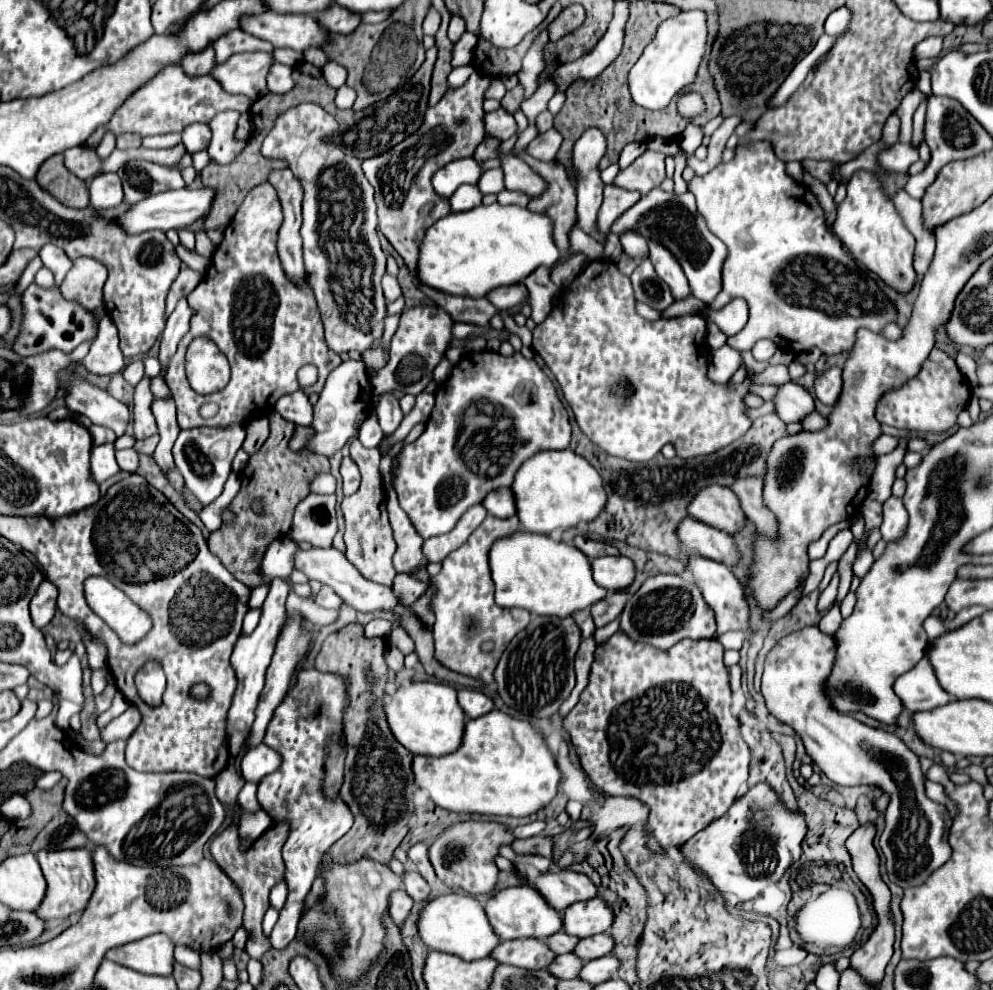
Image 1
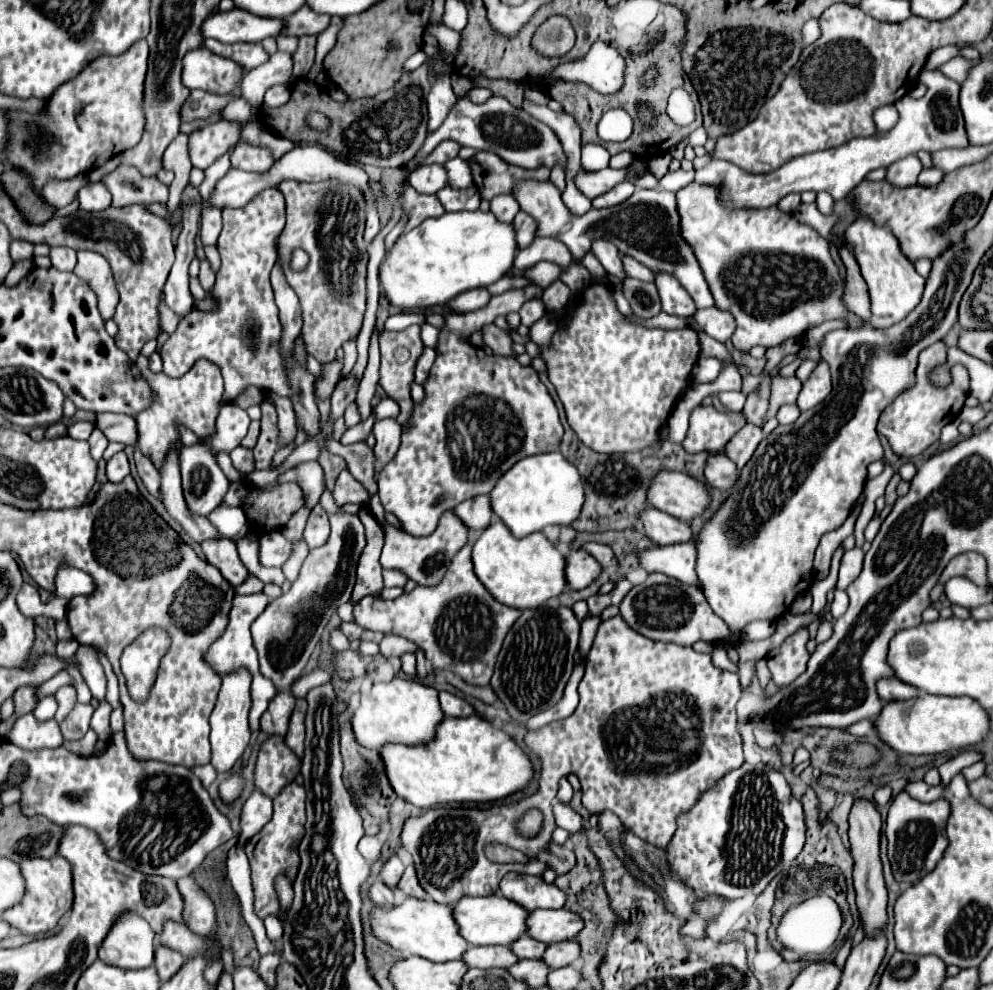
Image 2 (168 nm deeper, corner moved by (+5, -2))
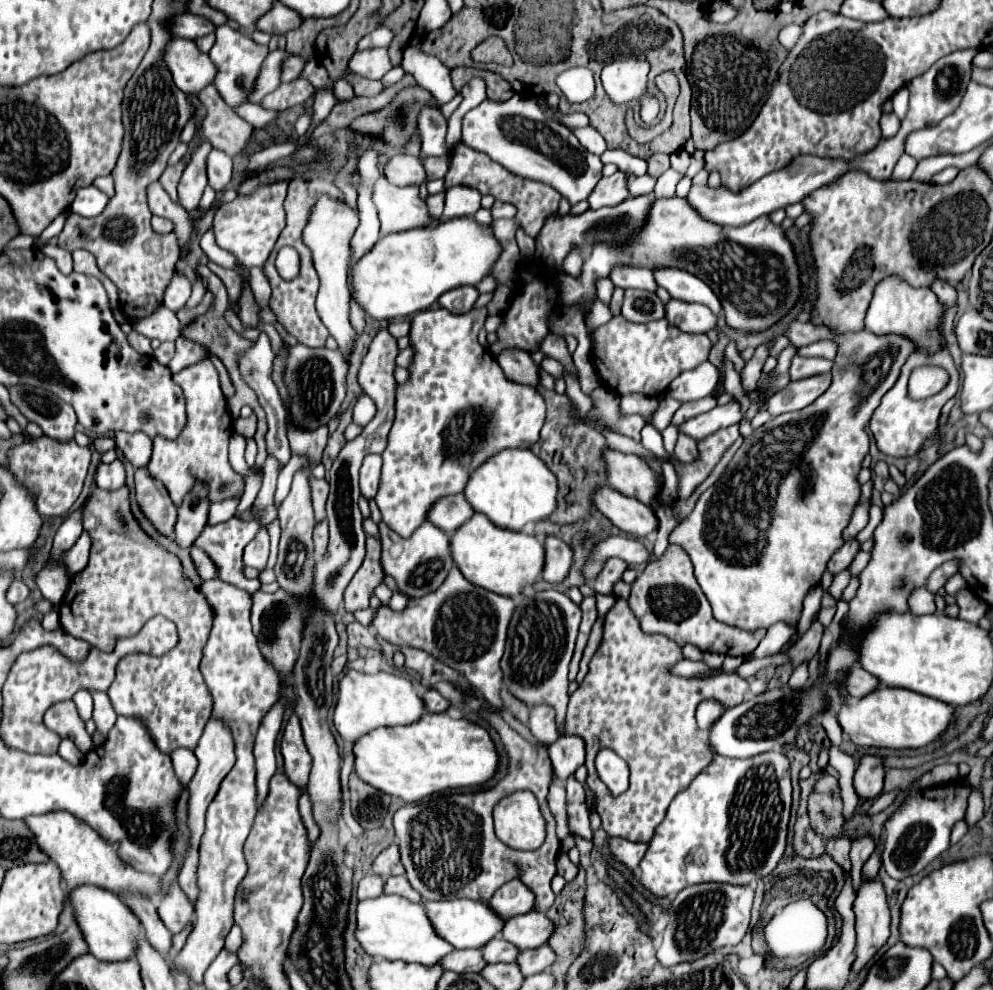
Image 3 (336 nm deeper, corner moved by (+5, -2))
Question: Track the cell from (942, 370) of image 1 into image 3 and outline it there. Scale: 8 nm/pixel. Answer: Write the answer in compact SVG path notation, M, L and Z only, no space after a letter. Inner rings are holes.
M942 348L942 350L938 350L932 356L926 356L926 354L920 354L920 352L910 354L910 358L904 362L904 366L900 370L900 376L898 376L896 384L884 394L880 406L874 410L872 420L870 420L870 430L874 434L874 440L876 440L876 446L880 448L880 452L884 452L888 456L894 456L894 458L916 456L920 452L922 444L926 440L934 438L936 432L940 430L940 422L938 422L940 420L940 410L950 398L954 398L956 390L958 390L958 370L956 370L956 366L952 362L952 356L948 354L948 348ZM918 366L942 366L948 372L948 376L950 376L948 384L934 396L928 396L924 400L912 400L908 396L908 388L906 386L908 386L910 372L914 368L918 368Z

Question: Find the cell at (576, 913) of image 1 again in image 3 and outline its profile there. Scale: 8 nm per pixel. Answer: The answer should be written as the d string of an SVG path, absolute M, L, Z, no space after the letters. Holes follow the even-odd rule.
M526 912L506 920L502 936L520 952L526 948L538 948L550 938L550 920L546 920L546 914L542 912Z

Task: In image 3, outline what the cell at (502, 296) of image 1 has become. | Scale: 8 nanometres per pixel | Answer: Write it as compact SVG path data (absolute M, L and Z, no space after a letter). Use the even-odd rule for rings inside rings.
M462 286L462 288L454 288L452 292L444 292L438 298L438 304L442 308L448 308L454 314L460 314L460 312L468 312L474 306L476 298L478 298L478 290L476 288Z

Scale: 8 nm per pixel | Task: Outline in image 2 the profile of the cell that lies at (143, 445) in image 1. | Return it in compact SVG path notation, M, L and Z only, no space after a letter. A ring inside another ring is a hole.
M134 448L134 462L136 462L138 474L140 474L142 482L146 484L146 488L148 488L154 496L158 496L158 470L154 468L152 460L150 460L146 454L142 454L138 448Z

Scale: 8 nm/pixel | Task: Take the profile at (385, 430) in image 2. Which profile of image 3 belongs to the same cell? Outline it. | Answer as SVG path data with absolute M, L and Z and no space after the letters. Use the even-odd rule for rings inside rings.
M380 454L366 456L366 460L360 468L360 494L366 500L372 500L376 496L376 490L380 484L380 468L382 468Z

